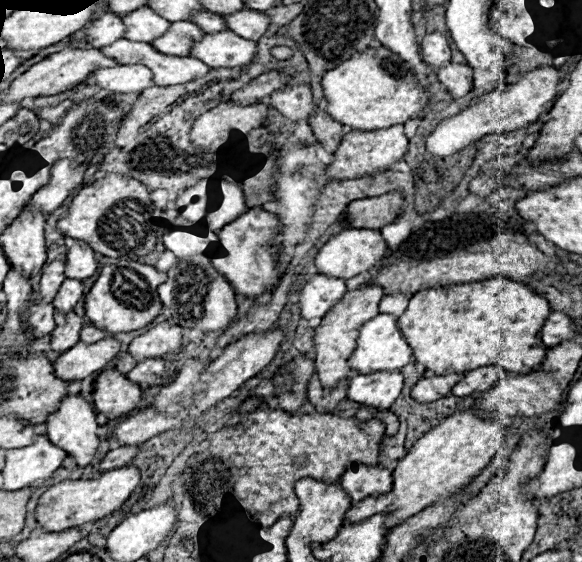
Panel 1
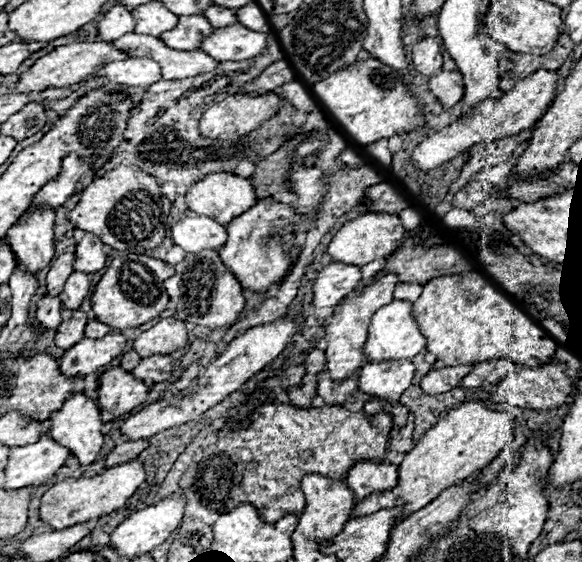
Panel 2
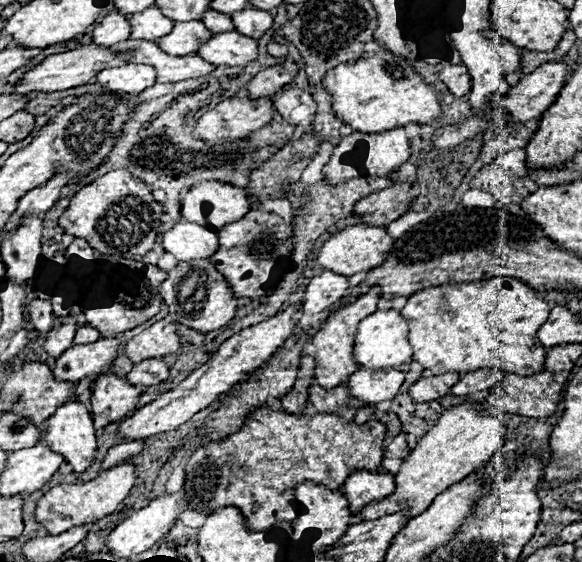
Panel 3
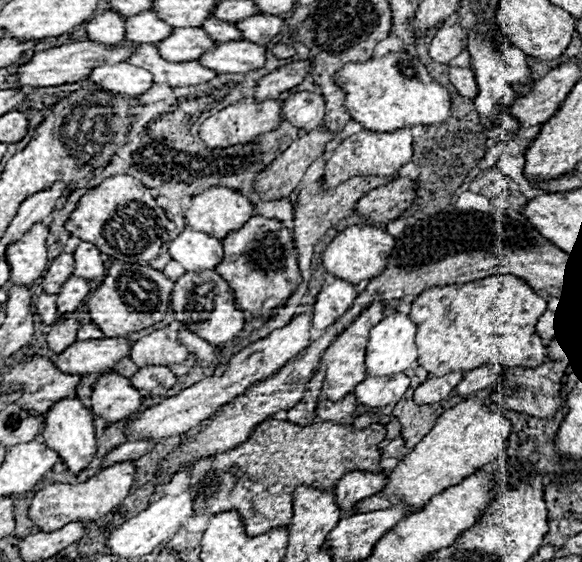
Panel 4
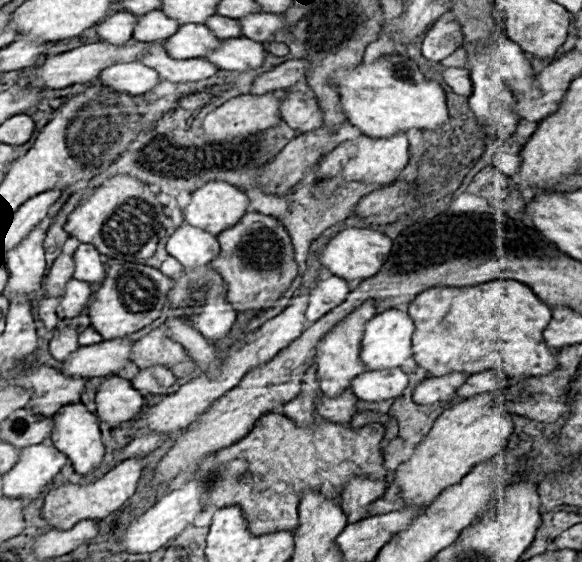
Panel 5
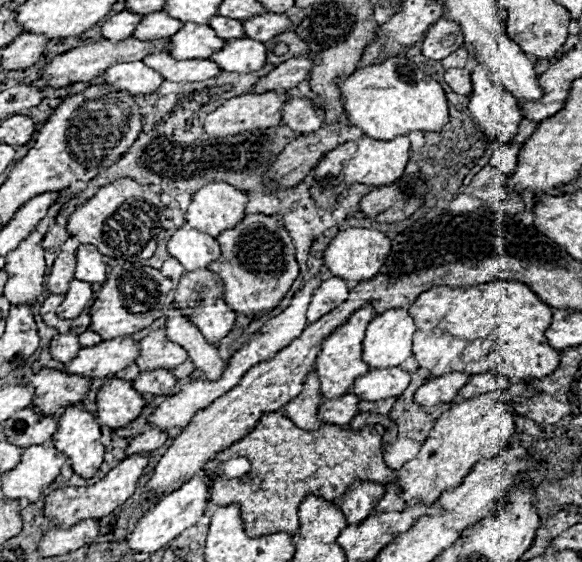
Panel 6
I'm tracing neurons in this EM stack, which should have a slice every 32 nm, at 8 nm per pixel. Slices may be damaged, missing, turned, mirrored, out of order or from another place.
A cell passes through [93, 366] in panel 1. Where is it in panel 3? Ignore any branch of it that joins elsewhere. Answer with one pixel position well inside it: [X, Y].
[80, 363]

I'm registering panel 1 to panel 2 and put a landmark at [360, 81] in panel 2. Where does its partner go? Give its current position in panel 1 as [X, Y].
[373, 69]

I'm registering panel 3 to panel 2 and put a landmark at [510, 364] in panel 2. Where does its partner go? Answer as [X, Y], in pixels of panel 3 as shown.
[498, 372]

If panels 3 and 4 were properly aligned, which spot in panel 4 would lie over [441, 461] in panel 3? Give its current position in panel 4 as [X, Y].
[440, 462]

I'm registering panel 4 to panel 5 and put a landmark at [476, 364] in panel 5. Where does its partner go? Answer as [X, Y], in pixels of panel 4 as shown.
[475, 360]

